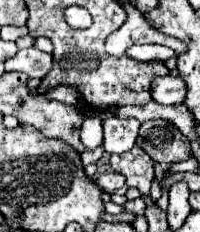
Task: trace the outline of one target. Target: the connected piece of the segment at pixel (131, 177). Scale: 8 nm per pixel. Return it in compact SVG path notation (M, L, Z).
M133 146L131 152L113 154L111 166L115 172L121 172L127 178L127 186L135 186L141 194L149 196L153 182L153 162L139 146Z

